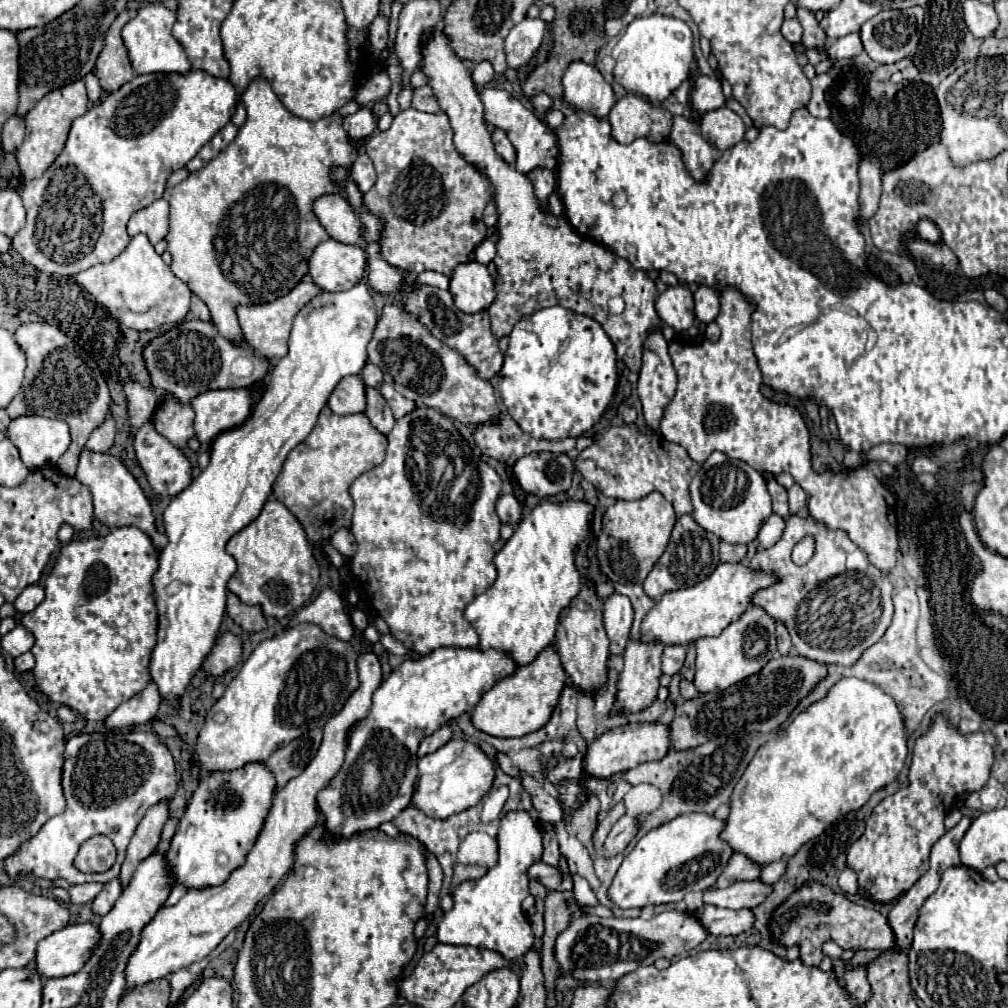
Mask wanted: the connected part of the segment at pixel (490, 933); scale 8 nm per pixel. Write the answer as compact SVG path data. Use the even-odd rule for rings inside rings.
M512 811L512 813L506 813L502 817L496 841L498 841L498 853L500 853L498 865L488 869L488 873L482 879L464 881L462 885L456 887L456 891L452 893L454 907L440 917L436 937L440 943L484 947L484 949L492 949L492 951L502 953L506 959L518 959L536 943L532 929L530 929L530 925L528 925L528 921L520 909L520 903L528 897L528 867L534 865L536 861L540 861L542 837L540 837L540 829L536 827L536 821L532 821L532 817L528 813Z

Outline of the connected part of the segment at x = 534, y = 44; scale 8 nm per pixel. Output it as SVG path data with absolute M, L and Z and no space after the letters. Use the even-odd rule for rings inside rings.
M526 17L520 21L506 37L506 59L508 67L522 67L540 47L546 31L546 23L542 19Z

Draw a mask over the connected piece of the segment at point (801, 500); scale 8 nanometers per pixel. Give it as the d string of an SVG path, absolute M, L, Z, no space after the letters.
M792 485L788 489L788 497L790 497L790 513L798 513L804 505L806 505L806 493L798 487L798 485Z

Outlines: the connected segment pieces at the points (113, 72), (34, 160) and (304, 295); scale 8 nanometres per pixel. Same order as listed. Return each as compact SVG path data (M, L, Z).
M128 9L126 15L118 15L106 33L106 45L96 61L96 77L104 91L116 91L136 77L120 35L122 27L132 21L132 17L136 17L136 9Z
M74 81L66 87L60 87L60 89L46 93L34 105L34 109L28 111L28 115L24 117L26 119L26 137L24 137L22 145L16 149L16 159L18 159L18 165L20 165L24 179L36 179L52 165L52 161L64 149L72 121L76 117L82 117L86 111L88 111L88 97L86 97L84 81Z
M300 281L288 295L278 297L276 301L268 301L268 303L258 303L258 305L238 305L236 307L236 315L242 327L242 337L248 343L248 347L256 349L260 355L264 355L266 359L280 359L284 357L284 353L288 353L288 337L290 337L290 329L292 329L292 319L294 315L312 299L312 295L316 295L320 291L318 285L314 283L304 283Z

